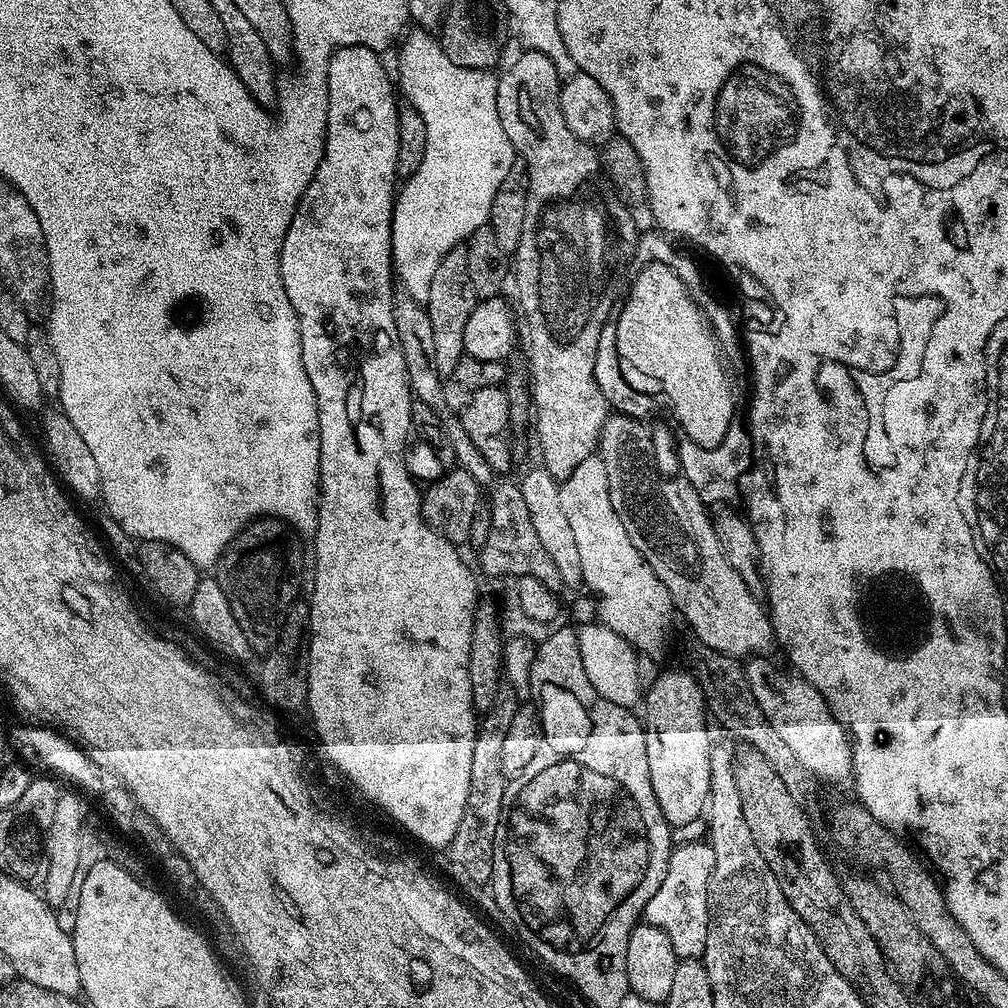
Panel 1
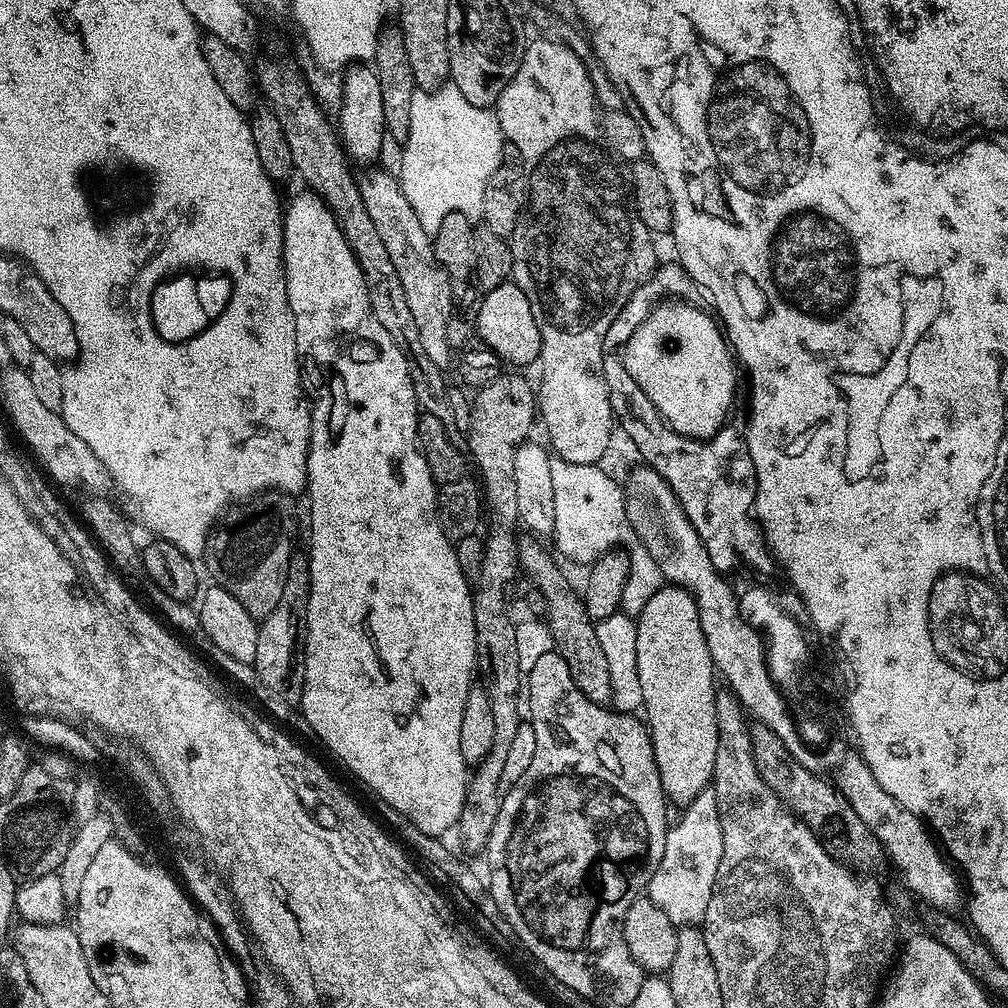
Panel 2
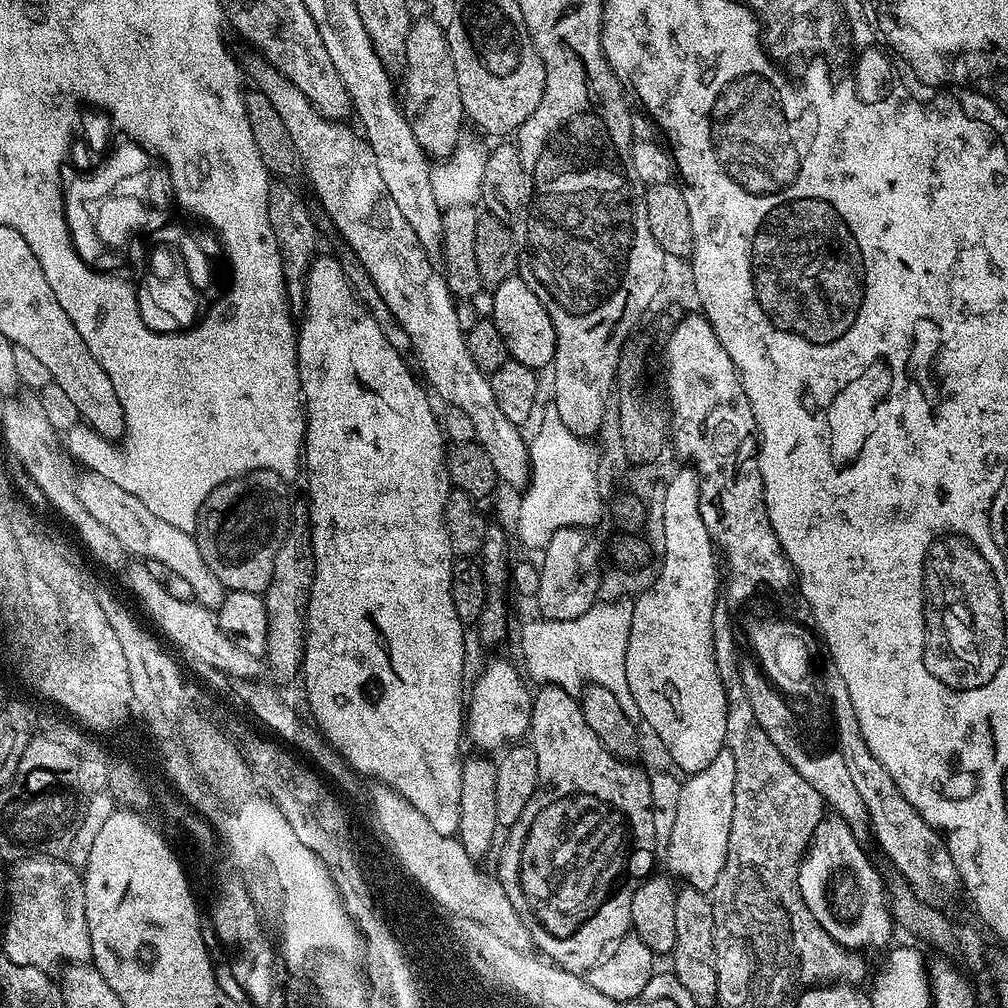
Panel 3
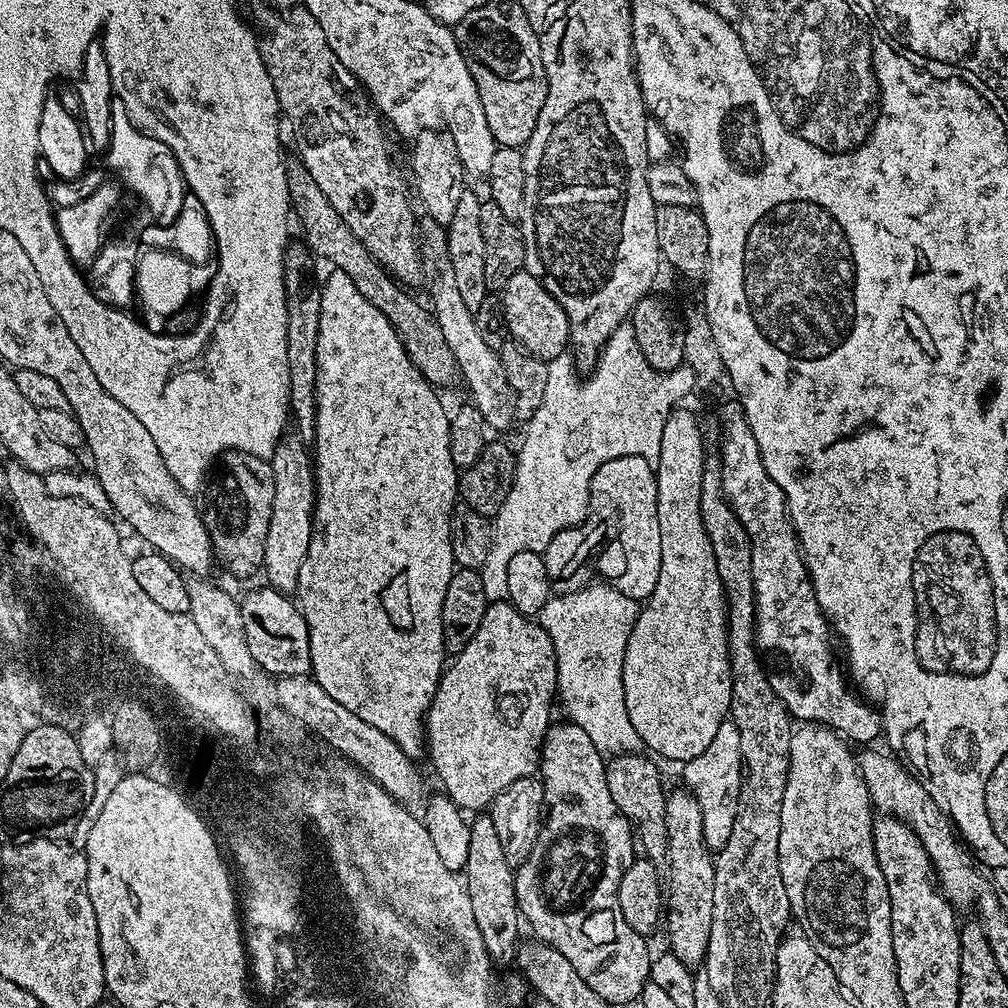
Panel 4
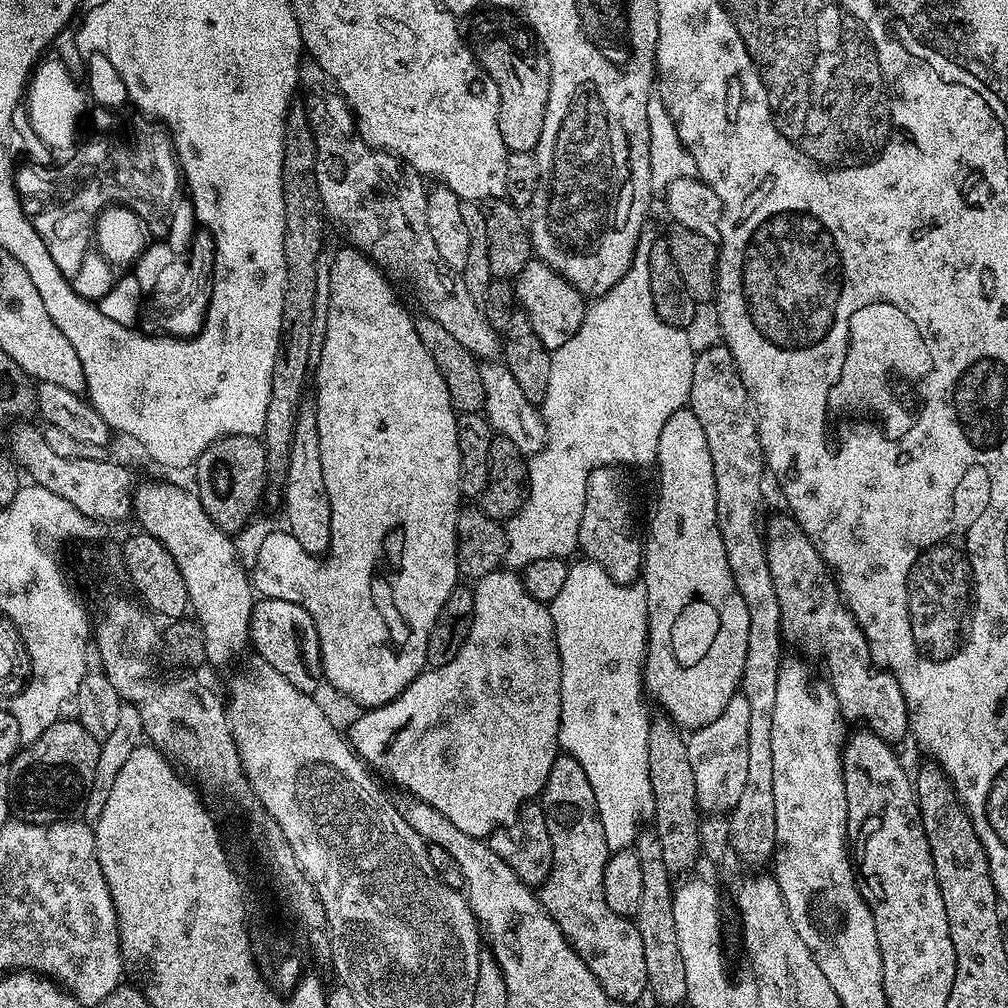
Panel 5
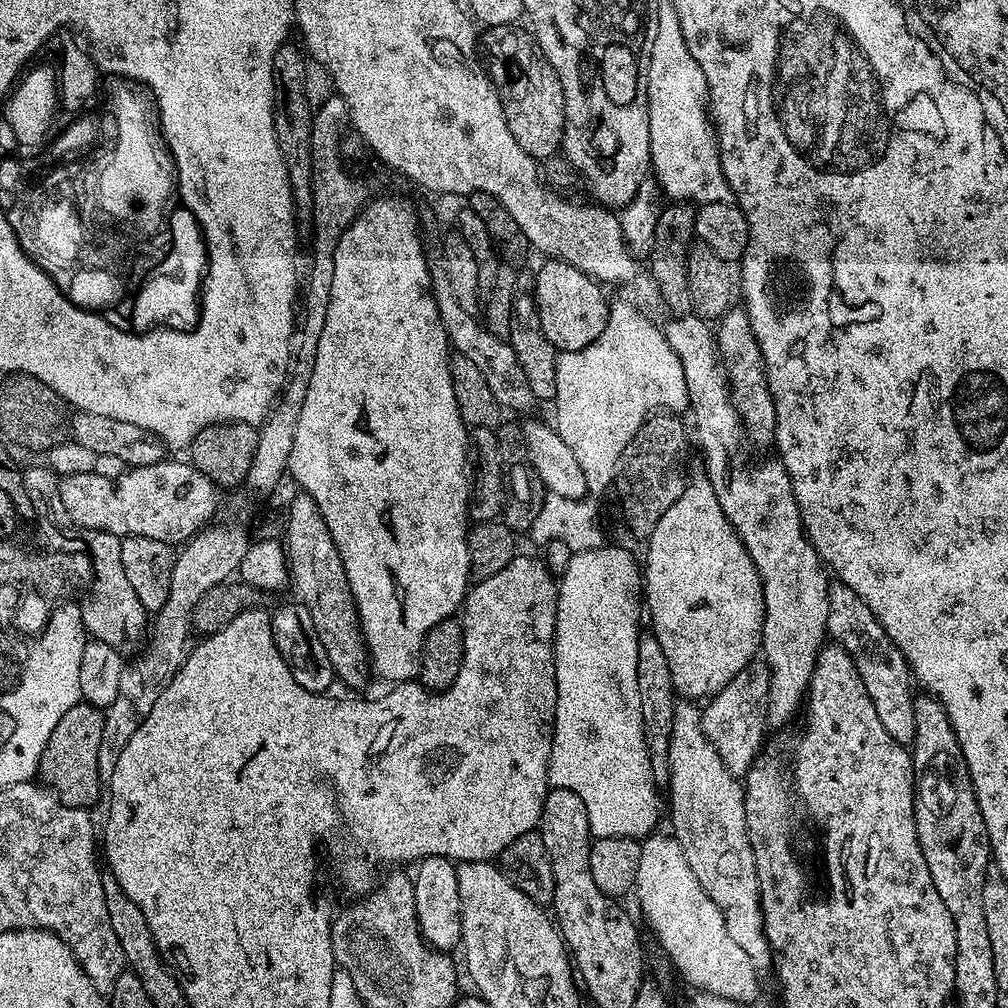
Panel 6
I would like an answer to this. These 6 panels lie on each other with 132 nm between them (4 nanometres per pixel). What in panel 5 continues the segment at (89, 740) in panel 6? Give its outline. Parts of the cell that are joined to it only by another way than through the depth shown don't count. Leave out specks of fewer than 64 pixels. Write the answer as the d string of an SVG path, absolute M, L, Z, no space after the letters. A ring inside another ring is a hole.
M71 719L53 722L34 743L21 747L7 769L12 779L14 812L19 819L31 824L55 824L57 820L75 817L83 809L94 782L100 741L80 724L79 719Z

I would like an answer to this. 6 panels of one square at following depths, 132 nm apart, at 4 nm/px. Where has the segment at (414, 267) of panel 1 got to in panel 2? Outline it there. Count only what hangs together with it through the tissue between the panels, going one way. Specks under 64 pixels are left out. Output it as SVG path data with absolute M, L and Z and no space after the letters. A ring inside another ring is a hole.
M451 82L443 84L435 92L418 90L414 94L414 98L410 98L410 130L408 131L408 139L403 141L402 148L404 148L404 153L400 156L400 172L398 171L400 189L402 194L406 194L406 202L410 202L410 206L414 206L414 214L418 214L418 222L422 222L424 228L434 230L438 226L442 226L442 218L446 218L446 214L454 214L455 212L466 214L468 219L473 222L479 221L483 217L486 186L490 182L492 175L502 167L502 161L505 159L503 156L504 148L506 149L506 141L500 129L500 124L496 121L495 111L474 106L474 102L468 102L465 95L462 94L462 90L458 90L456 85Z

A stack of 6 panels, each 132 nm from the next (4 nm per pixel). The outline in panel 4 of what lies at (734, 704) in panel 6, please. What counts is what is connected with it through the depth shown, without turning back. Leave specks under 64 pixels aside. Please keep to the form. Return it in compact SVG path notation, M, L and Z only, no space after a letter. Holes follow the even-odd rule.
M726 719L718 731L714 733L714 739L710 746L698 754L698 758L683 761L684 780L683 787L692 793L692 797L698 802L698 810L702 810L702 830L704 841L709 849L719 850L730 842L730 833L734 830L734 818L738 814L738 802L740 801L740 785L744 782L744 759L742 758L742 734L738 734L738 726L734 726L732 719Z

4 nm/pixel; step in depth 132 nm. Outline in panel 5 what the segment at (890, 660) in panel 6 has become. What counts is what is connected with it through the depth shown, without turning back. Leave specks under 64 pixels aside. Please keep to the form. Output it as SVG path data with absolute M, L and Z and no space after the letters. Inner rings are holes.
M791 515L767 517L764 528L764 545L766 546L766 558L770 566L770 578L774 582L774 594L778 594L778 606L780 607L780 630L794 644L805 644L813 648L820 655L824 663L826 682L832 688L836 701L840 707L841 717L845 721L861 720L863 727L873 732L878 738L882 738L887 744L900 746L904 736L909 735L908 707L906 698L902 694L902 688L892 677L891 672L877 668L872 662L872 651L846 602L840 596L840 587L836 585L836 578L828 563L814 550L810 538L802 530L802 526Z

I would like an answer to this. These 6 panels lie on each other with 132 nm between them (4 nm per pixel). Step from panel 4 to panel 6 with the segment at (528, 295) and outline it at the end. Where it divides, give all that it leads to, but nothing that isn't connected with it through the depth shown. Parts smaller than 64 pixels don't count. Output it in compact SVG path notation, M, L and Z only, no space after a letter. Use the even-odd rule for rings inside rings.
M548 258L543 262L545 264L536 272L536 285L530 288L536 298L542 334L550 338L557 353L582 350L590 346L606 328L610 300L604 297L605 289L597 281L565 260Z

